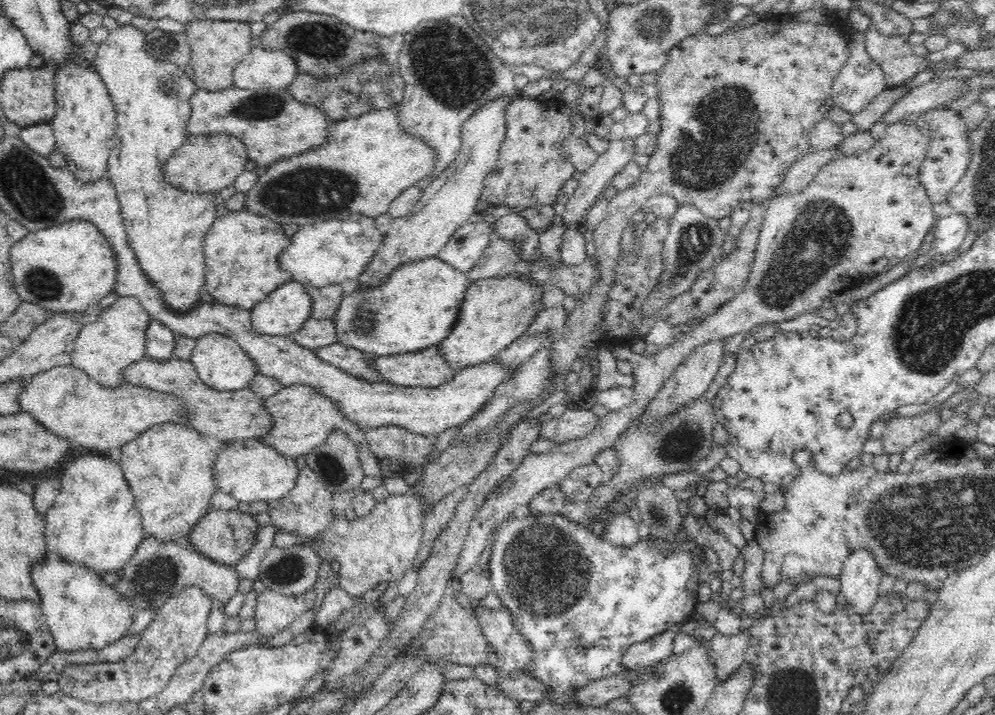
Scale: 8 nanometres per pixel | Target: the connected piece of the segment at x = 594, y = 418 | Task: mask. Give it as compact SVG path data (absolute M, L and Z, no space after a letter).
M572 405L559 418L553 418L540 426L540 438L565 443L590 434L598 426L599 417L590 408L575 409Z

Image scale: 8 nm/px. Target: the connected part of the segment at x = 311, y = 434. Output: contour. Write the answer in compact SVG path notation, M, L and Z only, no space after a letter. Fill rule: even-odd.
M303 384L284 387L280 392L264 397L264 405L266 405L266 409L272 415L272 430L268 434L258 438L258 441L274 447L281 455L296 458L302 455L305 456L309 452L312 452L313 448L320 446L328 438L328 434L332 430L341 430L356 445L365 476L376 477L379 479L379 482L384 480L382 471L378 466L378 460L369 449L365 430L360 429L356 423L350 421L336 407L336 403L332 399L324 397L314 387Z

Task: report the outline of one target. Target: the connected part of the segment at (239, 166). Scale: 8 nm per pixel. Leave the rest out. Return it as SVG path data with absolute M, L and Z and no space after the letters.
M189 136L186 143L178 148L164 164L164 181L182 190L197 193L215 193L234 184L236 176L242 174L248 162L245 145L236 136Z

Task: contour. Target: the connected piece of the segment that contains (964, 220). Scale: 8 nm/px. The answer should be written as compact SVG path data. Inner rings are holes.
M949 214L936 221L936 231L929 241L934 254L948 254L962 246L968 236L969 219L962 214Z

